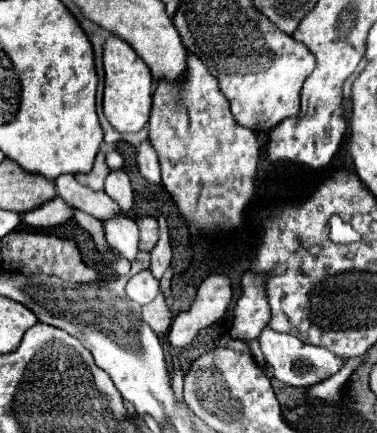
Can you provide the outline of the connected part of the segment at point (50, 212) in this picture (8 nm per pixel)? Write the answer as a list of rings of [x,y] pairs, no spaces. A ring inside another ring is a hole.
[[[55,197],[55,199],[47,201],[39,209],[21,213],[23,225],[29,225],[29,227],[53,227],[53,225],[61,225],[67,219],[71,219],[71,215],[73,215],[73,207],[67,205],[61,197]]]

